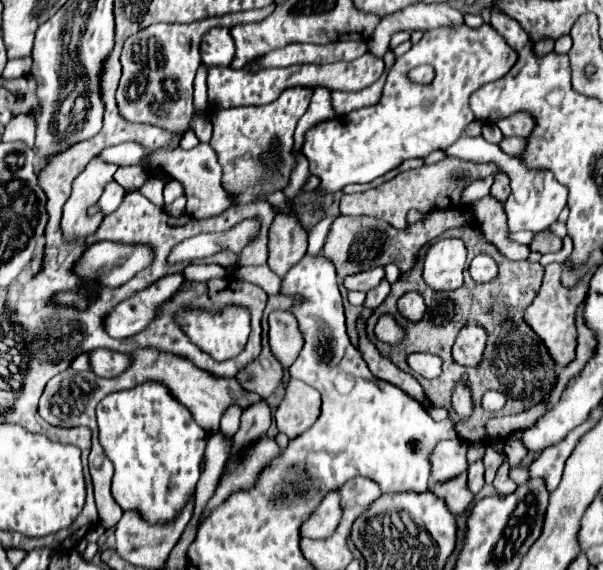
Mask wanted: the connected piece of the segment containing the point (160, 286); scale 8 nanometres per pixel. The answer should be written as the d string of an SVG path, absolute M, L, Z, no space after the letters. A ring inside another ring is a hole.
M174 273L162 277L160 281L156 281L156 285L150 285L140 293L132 293L132 297L120 301L104 319L106 333L114 339L128 339L134 333L142 331L154 319L156 307L164 299L172 297L182 281L184 277Z

